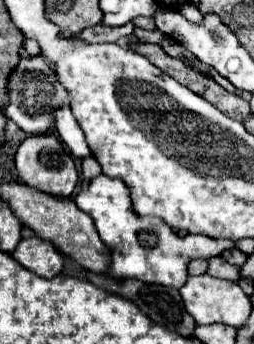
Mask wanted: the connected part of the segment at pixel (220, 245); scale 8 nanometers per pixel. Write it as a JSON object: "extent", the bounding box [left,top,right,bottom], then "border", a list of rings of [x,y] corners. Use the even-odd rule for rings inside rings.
{"extent":[75,175,235,289],"border":[[[99,175],[91,179],[91,187],[81,191],[75,197],[75,203],[81,211],[89,213],[95,221],[99,237],[111,249],[111,267],[109,275],[117,279],[141,279],[145,283],[157,283],[173,289],[181,289],[187,281],[187,265],[193,259],[209,259],[221,255],[225,249],[233,249],[235,241],[209,239],[205,235],[187,235],[179,237],[165,221],[159,217],[141,217],[133,211],[129,187],[121,179],[111,179]]]}

